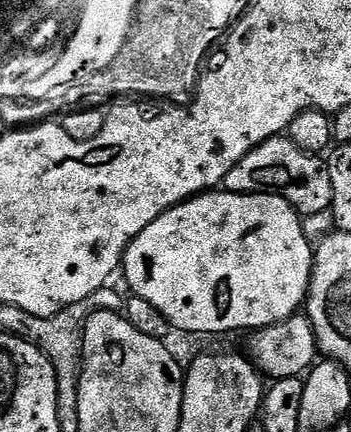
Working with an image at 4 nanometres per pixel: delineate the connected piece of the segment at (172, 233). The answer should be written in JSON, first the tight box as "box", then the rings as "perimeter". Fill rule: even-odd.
{"box":[123,191,314,333],"perimeter":[[[206,191],[198,193],[196,197],[181,202],[173,209],[168,209],[155,223],[147,226],[139,236],[125,249],[123,258],[123,274],[125,281],[133,288],[136,296],[147,299],[151,307],[159,307],[163,315],[169,320],[174,330],[182,329],[185,333],[233,333],[236,329],[249,329],[256,331],[265,329],[268,325],[274,325],[294,316],[297,309],[306,304],[309,295],[309,281],[313,277],[313,255],[314,246],[309,245],[309,237],[301,226],[302,214],[293,208],[293,204],[278,197],[276,193],[230,193],[228,191]]]}

